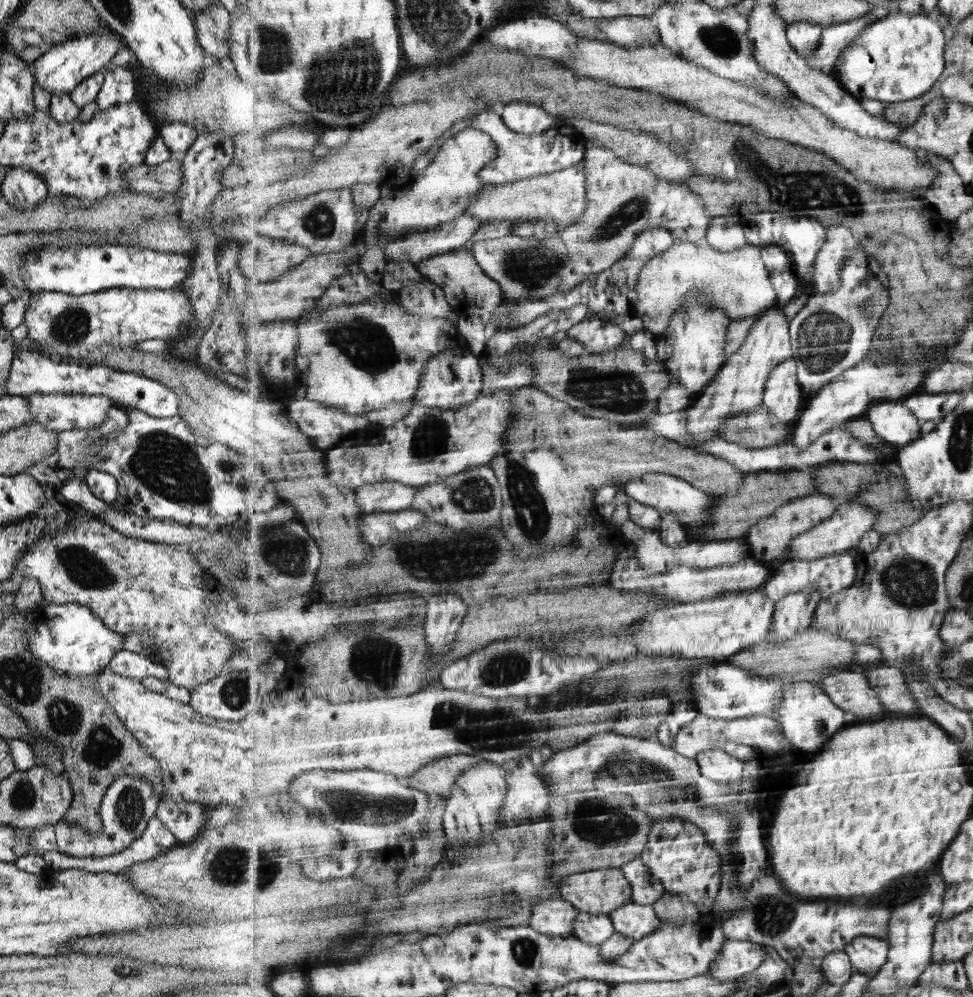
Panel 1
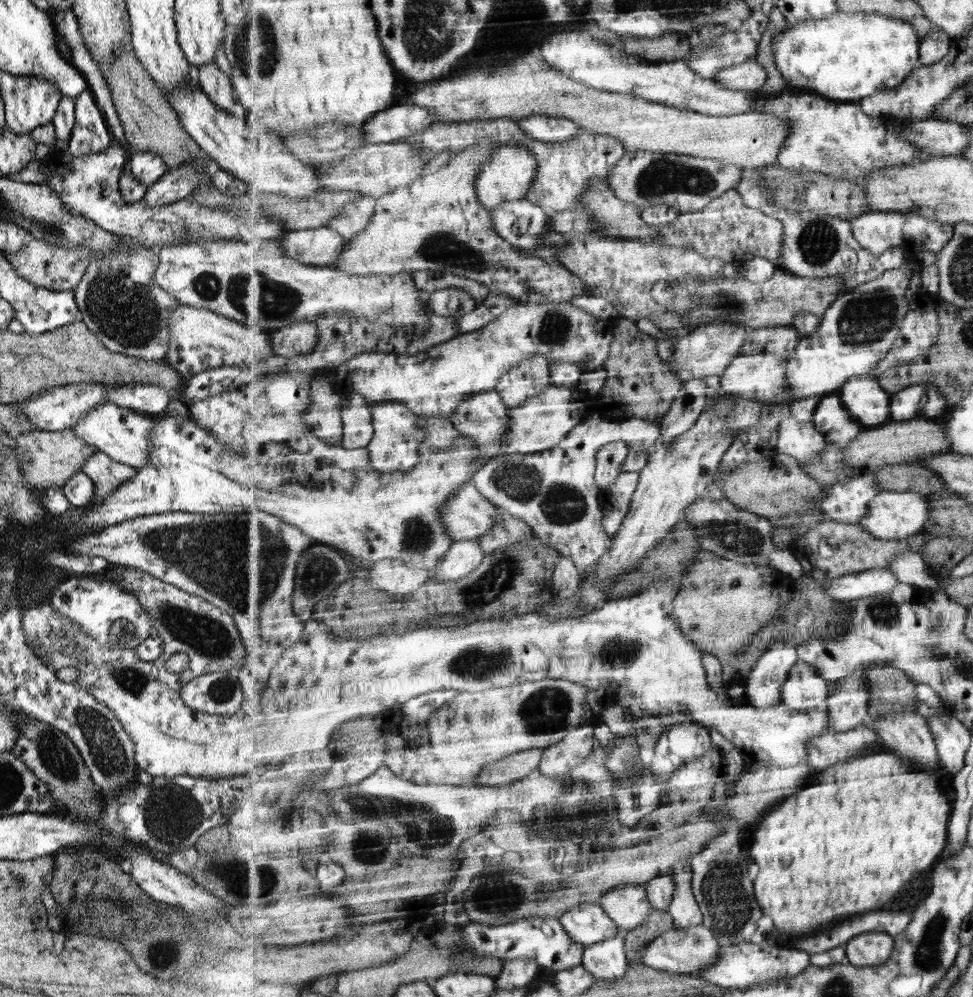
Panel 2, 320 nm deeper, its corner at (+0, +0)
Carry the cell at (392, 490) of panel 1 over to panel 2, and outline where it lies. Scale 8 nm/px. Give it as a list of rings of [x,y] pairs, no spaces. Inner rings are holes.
[[[381,401],[372,407],[375,435],[368,446],[372,456],[371,466],[379,472],[409,472],[420,460],[420,444],[426,442],[425,431],[419,428],[420,418],[406,404],[393,401]]]

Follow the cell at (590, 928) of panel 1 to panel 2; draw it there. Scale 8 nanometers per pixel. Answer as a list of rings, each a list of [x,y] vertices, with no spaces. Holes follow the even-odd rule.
[[[624,932],[587,946],[583,966],[599,980],[620,980],[630,967],[625,954]]]

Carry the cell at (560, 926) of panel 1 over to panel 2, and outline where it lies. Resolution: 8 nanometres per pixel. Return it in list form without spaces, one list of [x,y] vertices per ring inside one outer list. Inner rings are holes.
[[[581,903],[568,908],[559,920],[568,930],[569,936],[586,947],[622,932],[620,926],[607,916],[600,903]]]

